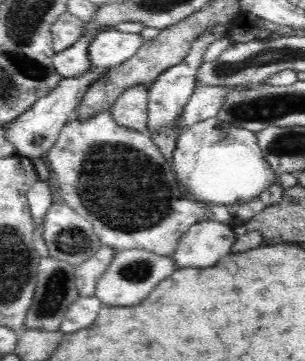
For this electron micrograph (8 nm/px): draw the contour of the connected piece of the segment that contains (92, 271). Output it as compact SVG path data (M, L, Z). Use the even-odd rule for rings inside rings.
M101 245L100 248L88 260L74 266L75 270L75 285L79 292L79 297L93 297L96 292L96 283L103 275L104 269L111 261L112 255L116 251Z

